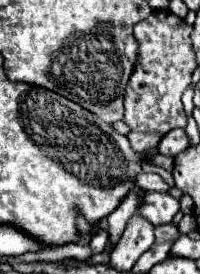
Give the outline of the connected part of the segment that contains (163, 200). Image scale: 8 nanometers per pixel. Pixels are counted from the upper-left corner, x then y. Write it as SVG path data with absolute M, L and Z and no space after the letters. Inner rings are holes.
M147 190L145 196L143 196L143 202L137 208L137 212L143 214L143 218L149 220L153 226L167 224L179 212L179 200L175 200L167 192Z

